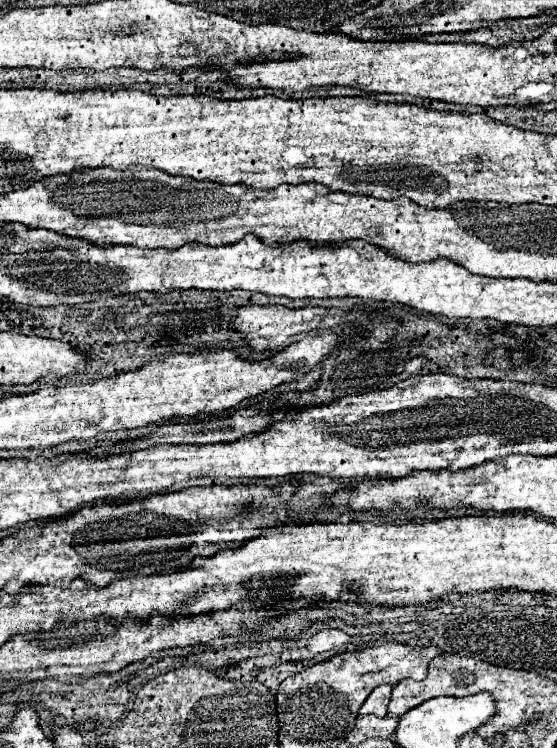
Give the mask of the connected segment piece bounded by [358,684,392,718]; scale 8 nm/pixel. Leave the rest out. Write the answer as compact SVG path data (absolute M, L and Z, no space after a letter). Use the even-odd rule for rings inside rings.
M384 684L384 686L378 686L368 698L366 698L366 702L362 704L362 708L360 708L360 716L364 716L364 714L374 714L374 716L380 716L380 718L384 718L386 714L388 714L388 702L390 702L390 692L392 692L392 686L388 686L388 684Z

